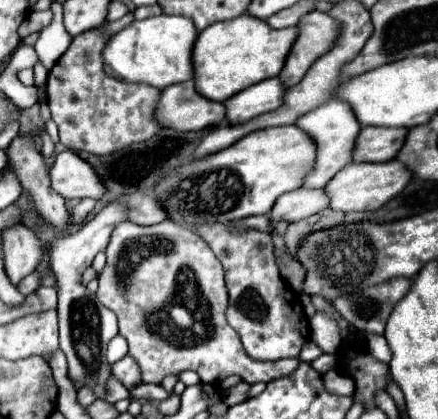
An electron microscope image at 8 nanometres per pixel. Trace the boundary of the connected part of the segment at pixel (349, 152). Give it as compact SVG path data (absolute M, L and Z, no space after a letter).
M331 99L325 105L313 109L313 113L305 113L303 117L299 117L297 125L303 131L309 131L309 135L315 137L315 143L317 143L315 171L309 175L309 179L305 179L303 185L309 185L311 189L321 189L343 167L347 167L349 163L353 163L353 147L355 147L355 139L357 139L357 135L361 131L361 123L357 121L357 117L355 117L353 109L349 107L349 103L345 103L341 99Z

